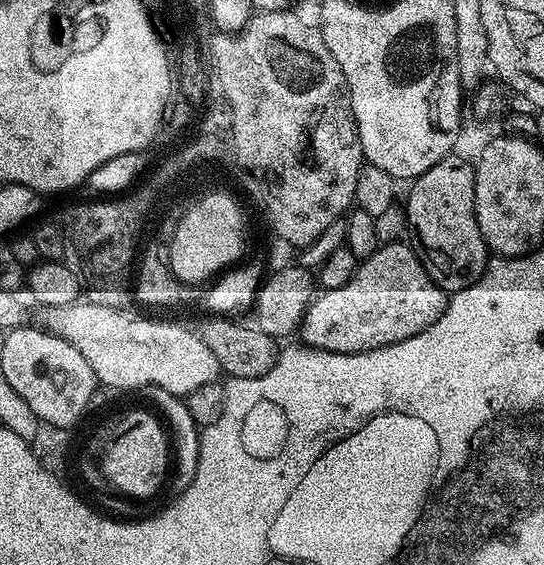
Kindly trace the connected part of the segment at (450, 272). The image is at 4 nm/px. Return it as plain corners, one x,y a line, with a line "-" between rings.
459,153
447,155
438,165
426,169
411,180
406,206
406,223
416,234
416,256
424,263
426,273
445,291
461,291
474,285
486,269
490,252
478,229
474,209
474,185
476,169

